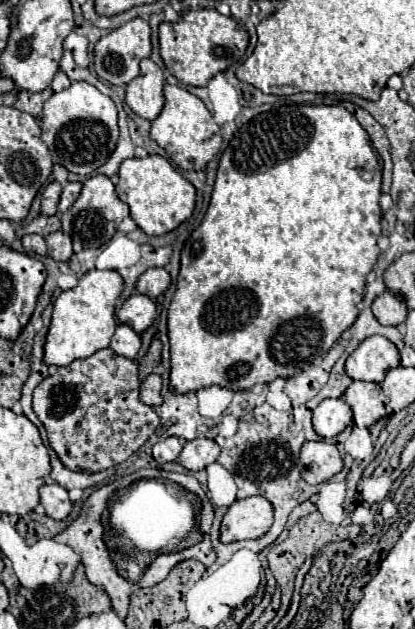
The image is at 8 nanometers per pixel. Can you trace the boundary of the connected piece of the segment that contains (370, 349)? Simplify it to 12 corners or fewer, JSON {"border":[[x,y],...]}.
{"border":[[385,336],[365,338],[345,362],[353,380],[381,382],[399,366]]}

